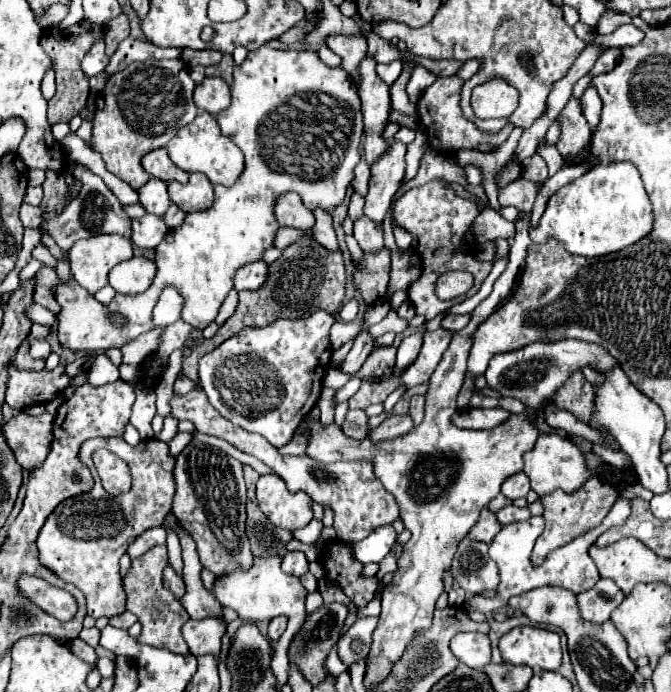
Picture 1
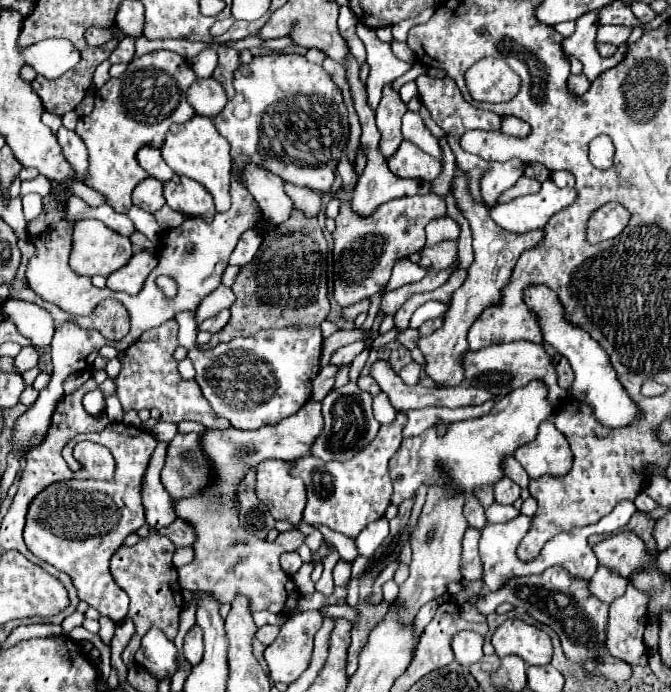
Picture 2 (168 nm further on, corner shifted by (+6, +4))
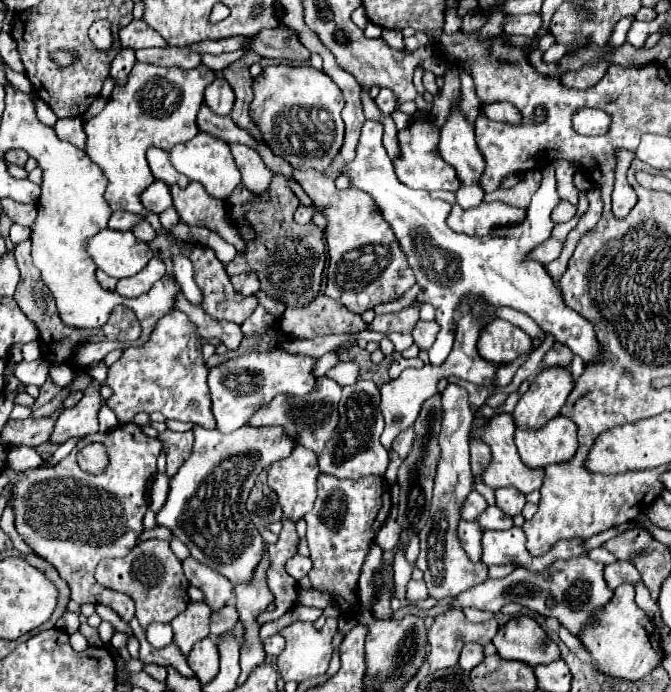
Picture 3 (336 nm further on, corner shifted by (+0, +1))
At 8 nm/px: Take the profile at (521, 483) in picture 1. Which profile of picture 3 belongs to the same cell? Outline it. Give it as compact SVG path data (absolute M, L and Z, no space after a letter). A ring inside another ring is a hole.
M499 488L495 490L495 498L497 498L497 508L501 508L507 516L521 514L525 506L525 496L517 488Z

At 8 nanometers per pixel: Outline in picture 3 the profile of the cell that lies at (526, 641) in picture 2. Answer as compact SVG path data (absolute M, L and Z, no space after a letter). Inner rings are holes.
M531 616L511 618L497 630L491 642L497 648L499 656L503 656L505 660L519 660L529 666L549 664L561 658L559 646Z

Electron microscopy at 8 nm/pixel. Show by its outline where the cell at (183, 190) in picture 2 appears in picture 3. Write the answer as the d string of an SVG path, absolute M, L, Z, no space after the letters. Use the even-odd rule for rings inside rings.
M189 182L187 188L171 186L173 206L187 226L209 226L221 238L229 242L229 236L235 234L233 226L225 222L225 204L205 192L199 182Z

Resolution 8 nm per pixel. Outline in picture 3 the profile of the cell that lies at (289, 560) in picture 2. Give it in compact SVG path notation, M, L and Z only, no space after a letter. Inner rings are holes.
M295 554L295 556L291 556L291 558L287 560L285 570L287 570L287 574L289 574L291 578L301 580L301 578L305 578L305 576L309 574L311 566L313 566L313 564L311 564L311 558L301 556L301 554Z

